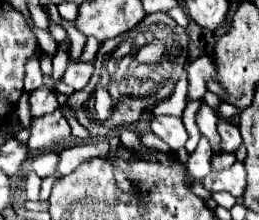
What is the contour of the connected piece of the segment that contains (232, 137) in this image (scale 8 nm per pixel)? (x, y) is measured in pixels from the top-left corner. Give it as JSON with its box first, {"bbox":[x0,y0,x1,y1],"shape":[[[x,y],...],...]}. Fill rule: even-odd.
{"bbox":[217,121,241,151],"shape":[[[219,121],[217,123],[217,131],[221,135],[221,149],[223,151],[235,151],[239,145],[241,145],[241,133],[239,133],[239,127],[237,125],[231,125],[229,121]]]}

